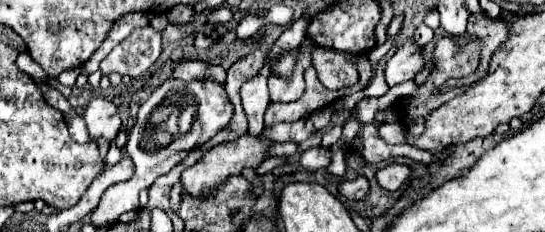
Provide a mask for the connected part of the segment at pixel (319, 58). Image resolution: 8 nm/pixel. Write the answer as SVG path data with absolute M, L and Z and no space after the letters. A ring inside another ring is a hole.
M313 49L313 65L319 73L319 81L327 89L339 89L357 81L357 61L365 53L335 53L333 49Z

